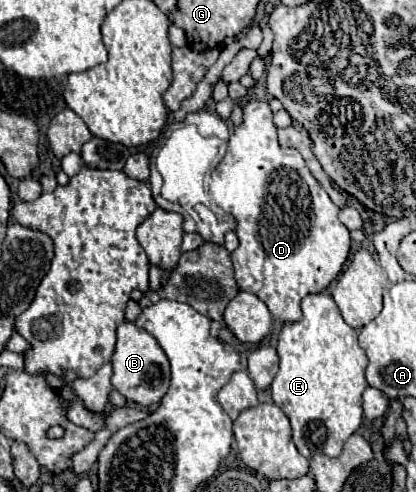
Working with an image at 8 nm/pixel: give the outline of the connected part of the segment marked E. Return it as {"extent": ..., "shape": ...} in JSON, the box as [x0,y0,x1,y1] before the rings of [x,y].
{"extent":[270,294,368,458],"shape":[[[308,294],[302,298],[302,312],[304,318],[300,322],[288,322],[280,330],[280,368],[270,384],[270,392],[274,404],[292,424],[292,436],[298,452],[306,458],[312,456],[304,438],[306,424],[322,422],[328,430],[322,454],[336,458],[342,452],[344,442],[362,424],[362,392],[368,386],[364,378],[368,358],[358,346],[356,330],[344,322],[330,294]]]}

